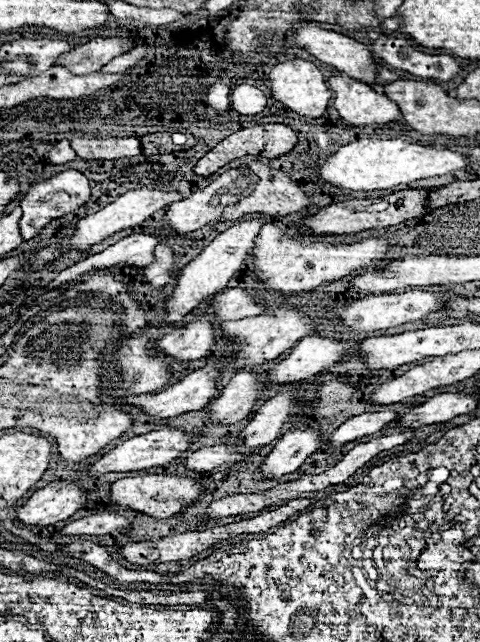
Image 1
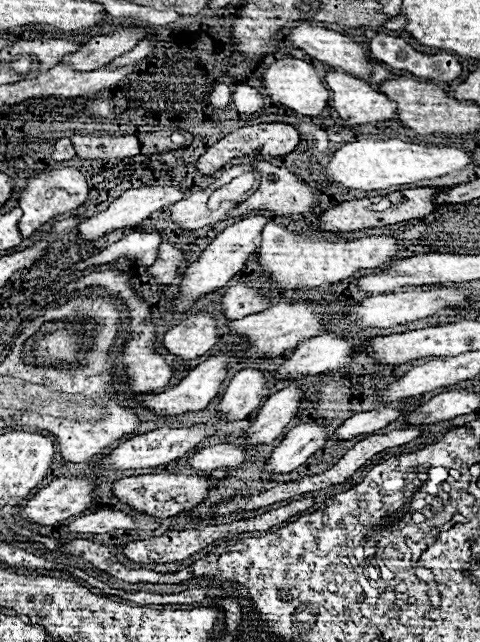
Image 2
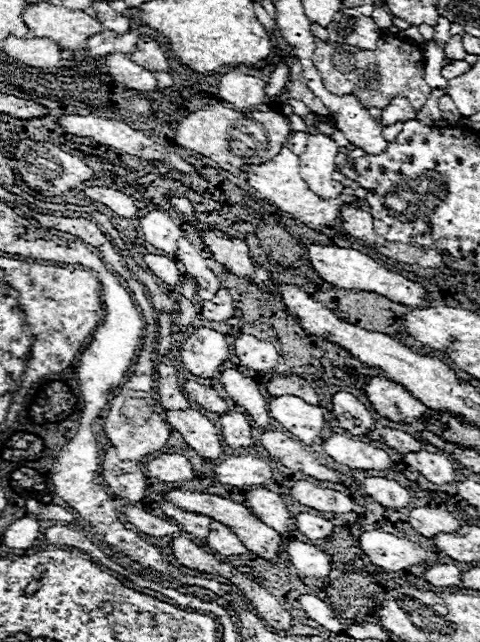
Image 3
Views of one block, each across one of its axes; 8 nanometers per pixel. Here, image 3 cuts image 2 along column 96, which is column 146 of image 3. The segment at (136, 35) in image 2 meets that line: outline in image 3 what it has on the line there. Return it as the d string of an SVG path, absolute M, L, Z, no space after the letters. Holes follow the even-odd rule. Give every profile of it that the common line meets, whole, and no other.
M140 36L138 38L138 48L130 54L130 58L136 64L142 64L150 72L168 72L170 70L164 50L150 36Z

